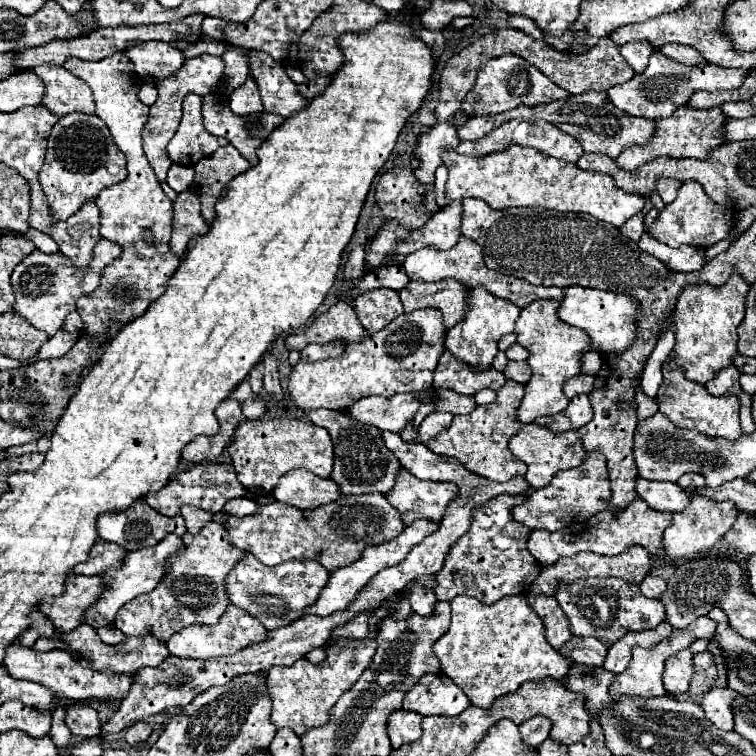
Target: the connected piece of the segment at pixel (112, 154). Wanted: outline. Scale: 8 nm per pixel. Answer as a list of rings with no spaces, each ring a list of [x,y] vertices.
[[[70,113],[64,115],[52,127],[52,133],[48,137],[46,161],[40,171],[40,185],[56,219],[68,219],[88,199],[96,199],[96,195],[104,187],[116,185],[124,179],[126,179],[126,159],[122,151],[116,147],[102,119],[98,119],[96,115]]]

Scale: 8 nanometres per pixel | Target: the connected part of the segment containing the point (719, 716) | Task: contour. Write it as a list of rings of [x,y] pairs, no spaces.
[[[714,687],[708,693],[704,693],[704,699],[700,707],[704,709],[706,717],[722,731],[734,729],[734,709],[732,703],[738,697],[736,691],[728,687]]]

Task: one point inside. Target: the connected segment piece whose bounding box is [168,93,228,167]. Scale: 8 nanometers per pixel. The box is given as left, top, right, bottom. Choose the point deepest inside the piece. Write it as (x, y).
(192, 142)

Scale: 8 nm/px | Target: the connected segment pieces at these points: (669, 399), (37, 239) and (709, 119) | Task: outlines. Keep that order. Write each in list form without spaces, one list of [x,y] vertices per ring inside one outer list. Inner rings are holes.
[[[668,359],[662,367],[662,373],[664,373],[664,381],[662,381],[660,391],[656,395],[658,411],[664,413],[678,429],[690,429],[690,431],[702,433],[702,435],[712,437],[712,439],[722,437],[728,441],[734,441],[742,435],[740,419],[738,419],[738,409],[740,409],[738,397],[726,397],[726,395],[714,397],[714,395],[710,395],[704,385],[684,379],[684,373],[680,369],[668,369]]]
[[[30,229],[30,231],[24,233],[24,235],[28,235],[28,237],[34,241],[34,245],[36,245],[40,251],[44,251],[44,253],[56,253],[56,251],[58,251],[58,245],[54,243],[54,239],[52,239],[50,235],[44,235],[44,233],[36,231],[36,229]]]
[[[678,107],[676,115],[670,115],[668,119],[656,119],[656,135],[652,137],[652,143],[644,147],[632,147],[628,151],[622,151],[622,155],[616,159],[616,165],[624,171],[636,171],[640,165],[648,163],[650,159],[656,157],[676,157],[676,159],[706,159],[708,153],[726,141],[724,125],[726,125],[726,115],[722,113],[720,107],[712,109],[690,109],[690,107]]]

